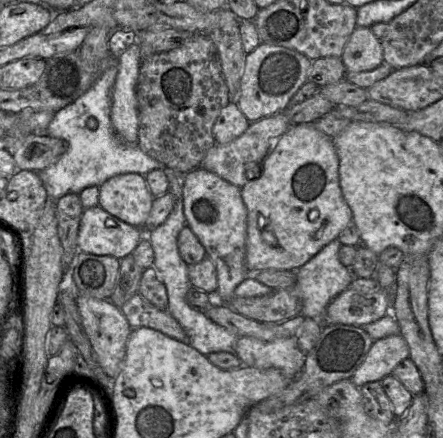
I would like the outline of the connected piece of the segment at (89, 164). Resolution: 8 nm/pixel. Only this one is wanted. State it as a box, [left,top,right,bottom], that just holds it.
[38,63,166,200]

